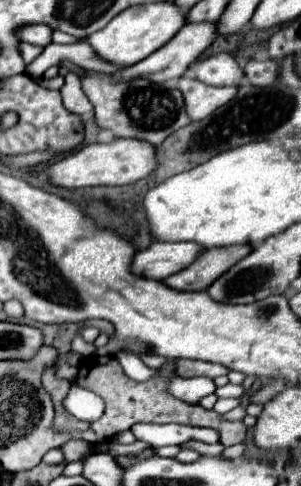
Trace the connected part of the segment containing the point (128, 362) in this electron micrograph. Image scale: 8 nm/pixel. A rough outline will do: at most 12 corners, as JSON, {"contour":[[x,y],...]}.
{"contour":[[118,352],[126,376],[154,378],[160,370],[146,366],[136,354]]}

